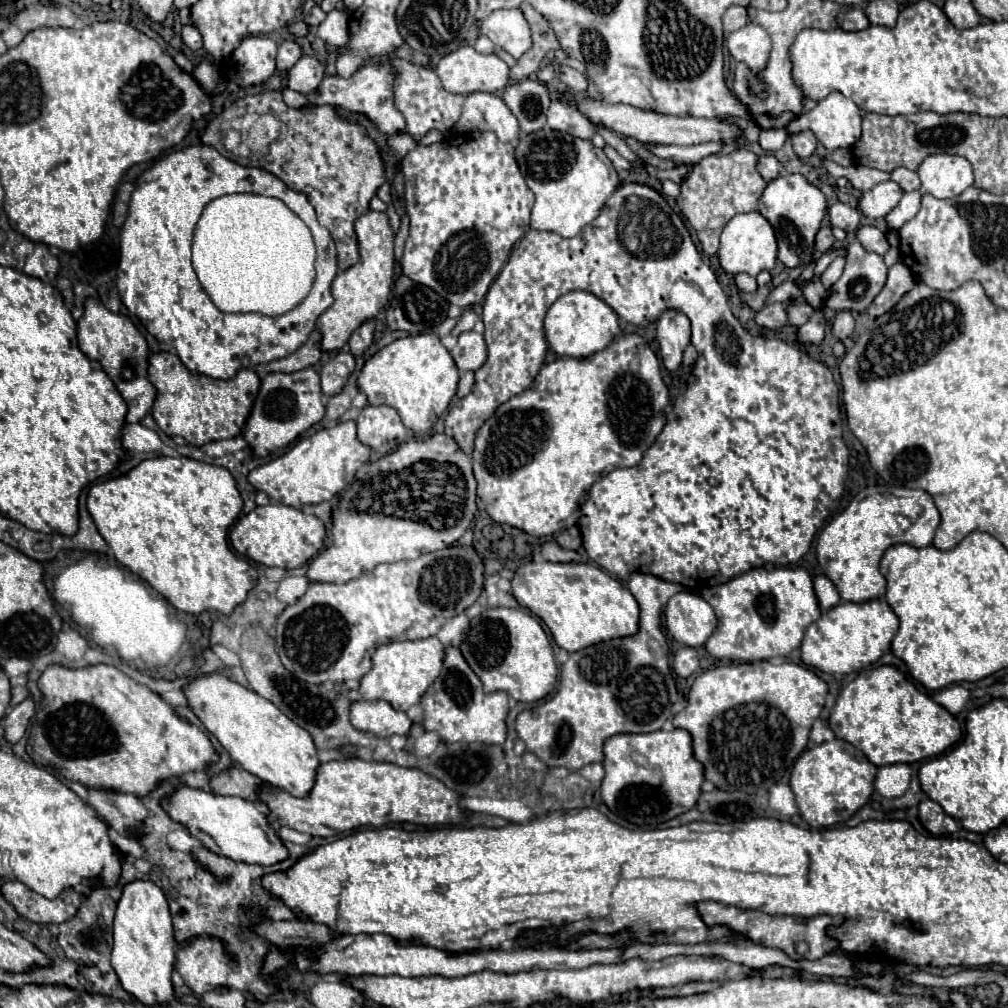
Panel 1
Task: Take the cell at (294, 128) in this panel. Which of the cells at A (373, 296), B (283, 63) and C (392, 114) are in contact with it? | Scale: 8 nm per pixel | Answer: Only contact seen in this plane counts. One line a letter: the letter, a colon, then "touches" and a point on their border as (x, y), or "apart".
A: touches (357, 241)
B: apart
C: touches (325, 104)

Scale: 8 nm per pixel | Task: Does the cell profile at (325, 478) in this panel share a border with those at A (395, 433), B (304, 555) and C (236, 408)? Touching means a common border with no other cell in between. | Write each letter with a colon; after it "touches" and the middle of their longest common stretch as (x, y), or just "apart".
A: touches (361, 441)
B: touches (286, 505)
C: apart

